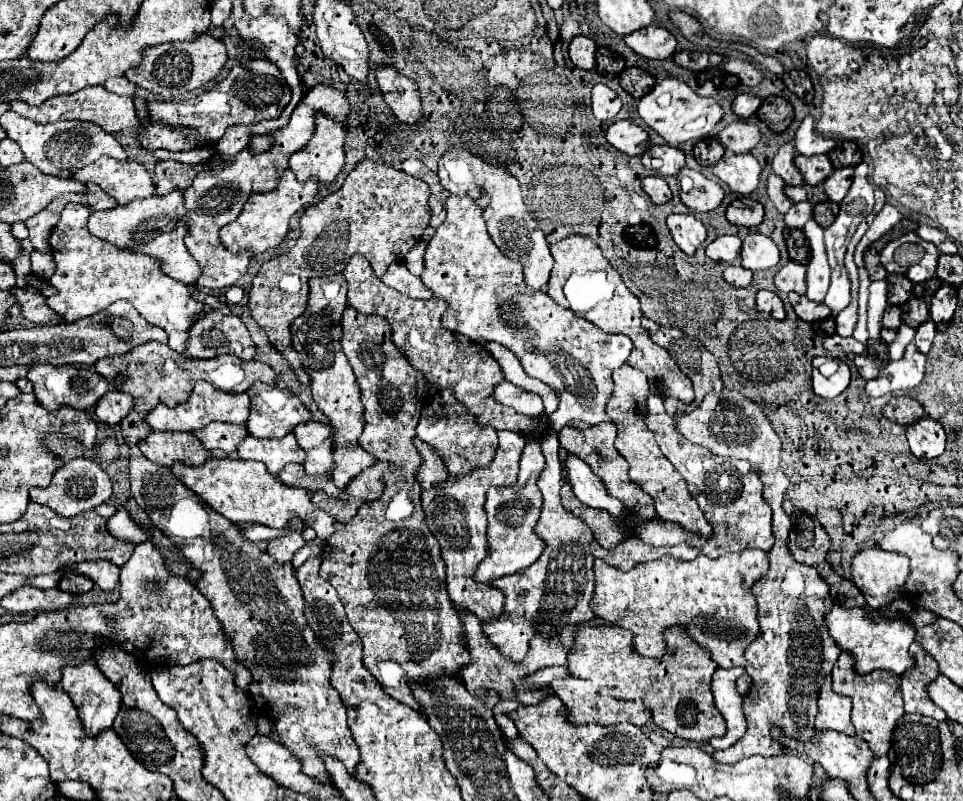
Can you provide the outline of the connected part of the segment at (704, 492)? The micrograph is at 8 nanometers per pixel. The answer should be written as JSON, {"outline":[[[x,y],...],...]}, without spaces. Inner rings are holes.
{"outline":[[[667,413],[661,415],[647,415],[645,425],[653,431],[657,445],[661,447],[663,455],[675,465],[675,469],[685,477],[689,485],[689,493],[699,503],[705,519],[713,527],[711,537],[695,537],[695,533],[685,533],[677,523],[663,521],[659,517],[641,523],[637,529],[637,536],[645,543],[654,547],[677,545],[691,541],[691,545],[697,545],[701,553],[707,557],[721,557],[725,553],[739,553],[745,547],[759,547],[769,551],[775,543],[773,531],[771,531],[771,509],[765,503],[761,495],[761,481],[749,461],[733,459],[733,457],[719,457],[715,453],[709,453],[701,445],[693,445],[685,437],[681,437],[673,427],[673,417]]]}

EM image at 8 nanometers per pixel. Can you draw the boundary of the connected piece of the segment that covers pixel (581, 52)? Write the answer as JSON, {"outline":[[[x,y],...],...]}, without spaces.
{"outline":[[[583,35],[573,37],[573,41],[569,45],[569,57],[579,69],[595,67],[595,51],[597,51],[595,41],[589,37],[583,37]]]}

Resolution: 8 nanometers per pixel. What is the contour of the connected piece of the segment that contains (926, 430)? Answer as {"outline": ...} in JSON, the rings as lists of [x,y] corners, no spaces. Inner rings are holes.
{"outline":[[[921,417],[907,427],[907,441],[911,453],[919,459],[933,459],[945,451],[945,431],[935,419]]]}

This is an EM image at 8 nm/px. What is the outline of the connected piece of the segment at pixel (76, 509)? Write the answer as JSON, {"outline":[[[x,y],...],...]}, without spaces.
{"outline":[[[77,459],[77,461],[65,463],[63,469],[59,469],[55,473],[53,483],[49,487],[45,487],[45,489],[33,487],[31,489],[31,501],[47,505],[63,517],[75,517],[83,511],[89,511],[89,509],[105,503],[111,497],[111,493],[113,493],[113,489],[111,489],[109,475],[97,463],[93,463],[89,459]]]}

